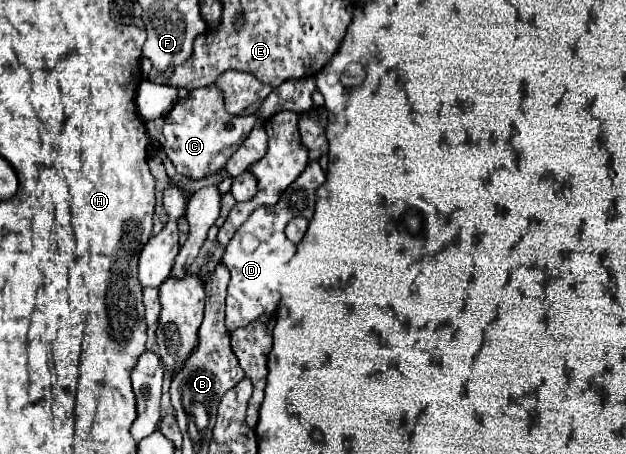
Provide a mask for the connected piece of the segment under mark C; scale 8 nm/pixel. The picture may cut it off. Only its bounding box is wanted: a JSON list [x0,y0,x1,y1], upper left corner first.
[163,83,263,181]

